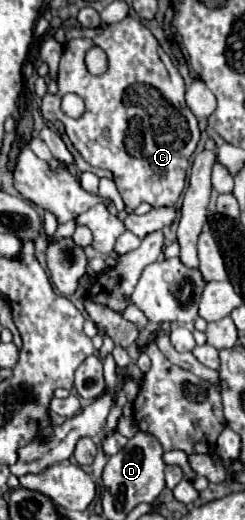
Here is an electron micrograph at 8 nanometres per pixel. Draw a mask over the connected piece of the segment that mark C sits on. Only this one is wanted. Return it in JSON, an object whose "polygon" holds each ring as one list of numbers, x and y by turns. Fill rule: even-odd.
{"polygon":[[129,16,123,22,111,24,95,40,73,38,67,42,61,54,59,78,57,78,59,92,43,96,43,104,41,104,43,118,47,122,55,122,55,120,63,122,71,144,77,148,77,152,83,156,85,162,97,168,105,168,113,174,117,190,121,192,123,202,127,206,127,212,133,212,143,202,151,204,153,208,173,206,185,190,185,172,189,166,189,158,195,152,195,146,199,142,197,118,185,104,185,84,179,84,179,88,175,88,171,74,161,62,157,50,159,50,159,42,151,34,151,30,145,28,139,20],[93,44,101,46,109,58,109,68,101,76,91,76,85,68,85,52],[67,92,75,92,85,100,85,114,77,120,65,116,59,108,61,96]]}

